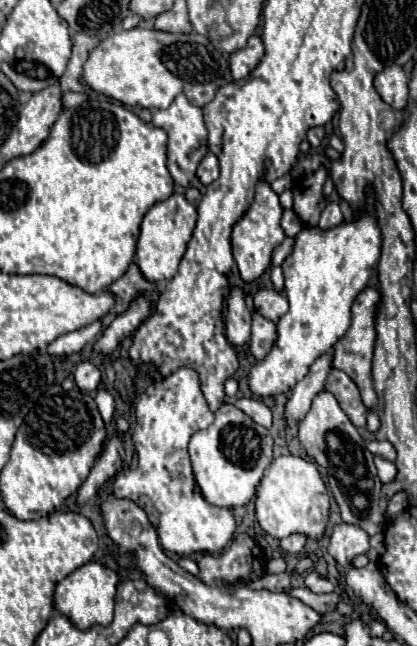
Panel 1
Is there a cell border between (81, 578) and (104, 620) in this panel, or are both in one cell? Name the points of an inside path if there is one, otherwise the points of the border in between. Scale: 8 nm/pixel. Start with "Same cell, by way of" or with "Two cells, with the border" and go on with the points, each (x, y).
Same cell, by way of (90, 586), (100, 595)

